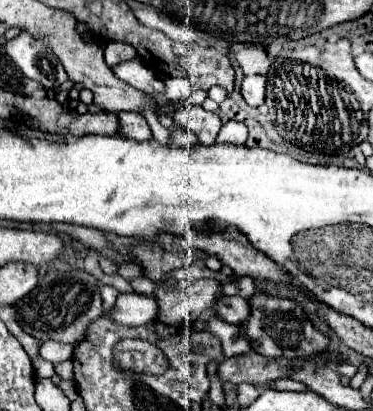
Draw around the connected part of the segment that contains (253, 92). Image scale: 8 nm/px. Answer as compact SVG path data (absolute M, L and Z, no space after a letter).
M247 76L241 86L241 94L249 106L261 106L265 102L265 76Z

